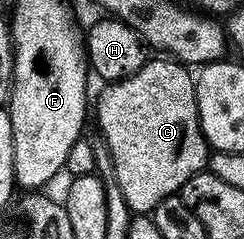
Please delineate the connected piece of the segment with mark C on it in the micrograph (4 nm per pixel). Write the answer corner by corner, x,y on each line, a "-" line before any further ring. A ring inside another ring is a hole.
169,56
153,57
145,61
139,72
108,83
97,98
97,126
113,158
113,179
122,189
127,208
137,216
152,215
164,198
176,195
187,180
191,180
191,176
202,173
211,153
199,124
197,87
190,67

